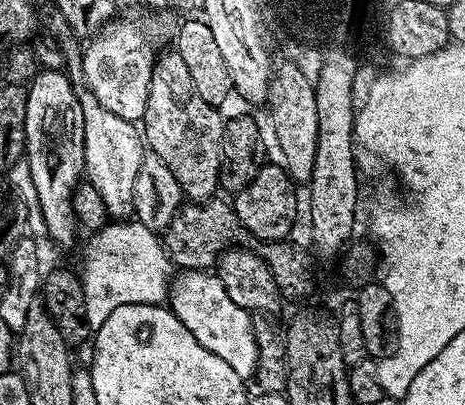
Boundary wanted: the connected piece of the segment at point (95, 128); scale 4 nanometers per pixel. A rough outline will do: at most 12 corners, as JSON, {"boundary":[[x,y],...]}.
{"boundary":[[88,88],[84,177],[110,219],[134,213],[147,153],[134,123],[107,112]]}

